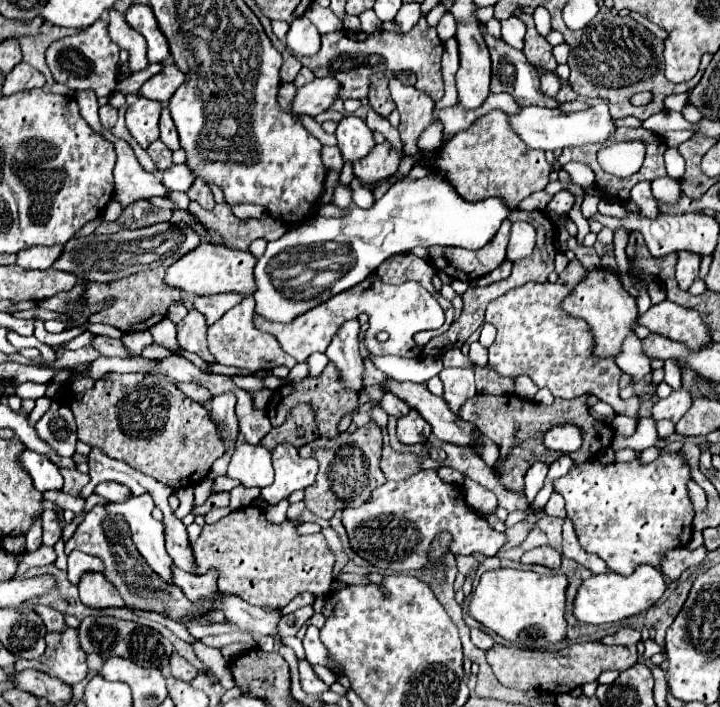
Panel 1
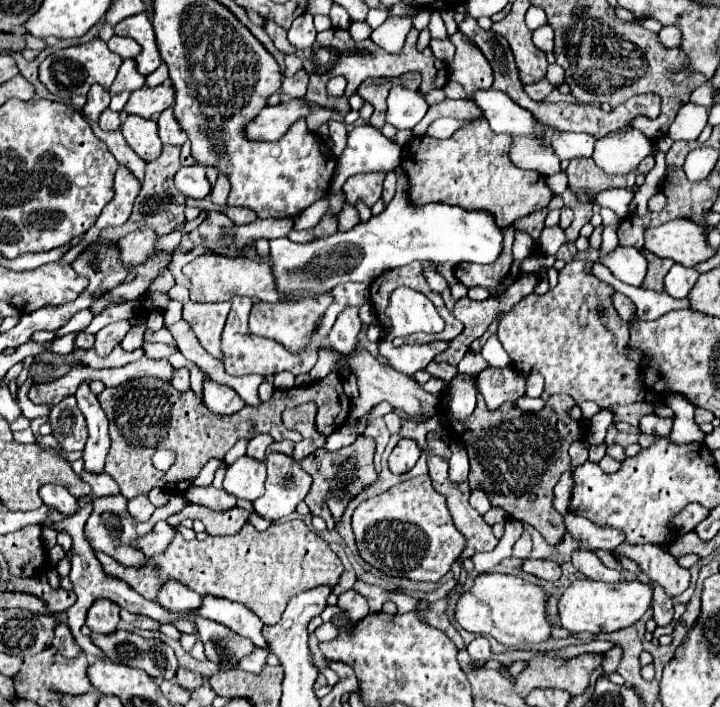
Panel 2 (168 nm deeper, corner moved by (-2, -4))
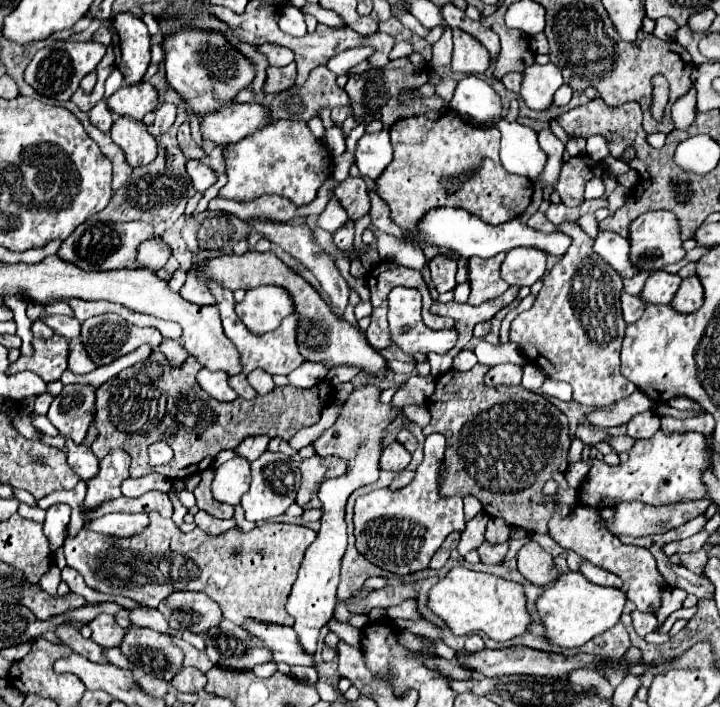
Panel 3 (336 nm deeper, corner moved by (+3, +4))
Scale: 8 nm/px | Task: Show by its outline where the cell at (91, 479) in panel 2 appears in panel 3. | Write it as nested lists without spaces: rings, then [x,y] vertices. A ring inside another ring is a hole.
[[[66,440],[66,458],[68,466],[84,480],[92,478],[98,468],[98,460],[94,452],[84,444],[74,444],[72,440]]]

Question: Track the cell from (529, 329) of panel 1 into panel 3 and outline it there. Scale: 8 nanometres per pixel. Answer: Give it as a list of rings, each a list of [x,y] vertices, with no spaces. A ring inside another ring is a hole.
[[[564,222],[556,230],[568,234],[572,244],[556,266],[544,276],[536,304],[512,320],[510,340],[520,346],[530,362],[540,366],[552,380],[572,384],[572,400],[586,406],[606,408],[630,396],[636,386],[620,374],[620,348],[626,322],[620,308],[622,278],[594,250],[594,240],[576,228],[576,222]],[[572,276],[576,276],[576,308],[572,308]]]

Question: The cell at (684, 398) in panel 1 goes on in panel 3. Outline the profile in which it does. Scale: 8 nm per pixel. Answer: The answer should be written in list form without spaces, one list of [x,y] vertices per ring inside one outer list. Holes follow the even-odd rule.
[[[640,412],[636,414],[630,422],[628,422],[628,436],[634,440],[640,438],[650,438],[654,436],[654,432],[660,428],[660,418],[654,412]]]

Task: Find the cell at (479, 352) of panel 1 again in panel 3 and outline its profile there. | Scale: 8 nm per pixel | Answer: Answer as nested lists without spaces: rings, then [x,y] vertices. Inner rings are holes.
[[[462,350],[456,358],[454,358],[454,368],[456,370],[470,370],[476,364],[476,356],[472,350]]]

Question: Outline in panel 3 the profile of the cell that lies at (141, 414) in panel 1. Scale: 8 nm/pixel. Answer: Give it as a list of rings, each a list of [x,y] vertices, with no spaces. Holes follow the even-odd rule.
[[[154,350],[148,360],[138,362],[104,382],[96,390],[98,436],[90,446],[92,452],[98,458],[104,458],[112,448],[126,450],[132,458],[132,478],[160,472],[172,480],[182,480],[206,470],[218,452],[234,450],[244,438],[266,434],[268,438],[280,436],[290,440],[298,430],[316,424],[320,420],[322,406],[328,406],[334,400],[330,386],[322,382],[306,390],[284,386],[252,400],[238,396],[232,402],[218,402],[196,384],[200,368],[202,364],[194,356],[188,356],[182,366],[172,368],[168,360]],[[148,440],[166,440],[172,446],[174,458],[170,464],[148,464]]]

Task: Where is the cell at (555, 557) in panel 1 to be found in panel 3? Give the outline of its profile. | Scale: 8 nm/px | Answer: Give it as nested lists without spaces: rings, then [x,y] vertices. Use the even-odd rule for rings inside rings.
[[[534,540],[522,546],[518,552],[518,572],[534,586],[548,586],[558,578],[554,560]]]

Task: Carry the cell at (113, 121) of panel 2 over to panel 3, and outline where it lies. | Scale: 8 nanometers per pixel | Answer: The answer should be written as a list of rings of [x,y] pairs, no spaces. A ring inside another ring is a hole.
[[[100,100],[100,102],[88,112],[88,116],[90,116],[90,122],[92,122],[98,130],[102,130],[102,132],[108,132],[110,126],[112,126],[112,122],[114,122],[114,116],[112,116],[112,112],[108,112],[104,100]]]

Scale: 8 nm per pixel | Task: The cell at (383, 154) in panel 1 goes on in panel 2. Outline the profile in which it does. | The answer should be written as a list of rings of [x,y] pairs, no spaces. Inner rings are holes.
[[[385,172],[355,174],[343,184],[345,198],[349,200],[349,204],[355,204],[361,198],[371,208],[381,198],[383,180],[385,180]]]

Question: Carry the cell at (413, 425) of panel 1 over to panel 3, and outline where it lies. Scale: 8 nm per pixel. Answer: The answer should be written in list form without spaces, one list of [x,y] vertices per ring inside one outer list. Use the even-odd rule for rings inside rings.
[[[392,442],[384,448],[382,458],[380,458],[380,470],[388,470],[388,472],[400,472],[410,464],[410,452],[406,452],[406,448],[398,442]]]

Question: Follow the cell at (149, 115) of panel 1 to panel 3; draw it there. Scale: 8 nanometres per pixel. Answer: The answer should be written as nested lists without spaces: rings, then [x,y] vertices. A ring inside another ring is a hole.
[[[118,116],[112,124],[110,136],[114,144],[118,144],[126,156],[126,162],[132,168],[146,166],[156,158],[156,140],[148,134],[142,122],[128,120],[126,116]]]

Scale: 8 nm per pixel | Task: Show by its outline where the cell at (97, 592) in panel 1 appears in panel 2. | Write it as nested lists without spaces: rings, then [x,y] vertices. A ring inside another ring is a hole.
[[[95,600],[91,604],[91,608],[87,610],[87,626],[91,628],[91,632],[99,632],[99,634],[107,634],[107,632],[115,632],[119,618],[119,604],[113,604],[111,600]]]

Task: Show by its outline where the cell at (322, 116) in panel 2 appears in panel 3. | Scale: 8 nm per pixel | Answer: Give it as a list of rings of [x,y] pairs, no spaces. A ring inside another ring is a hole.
[[[358,46],[358,48],[350,48],[350,50],[344,50],[336,56],[332,56],[328,60],[328,68],[334,72],[334,74],[348,74],[348,70],[352,66],[356,66],[358,62],[370,58],[374,54],[374,48],[372,46]]]

